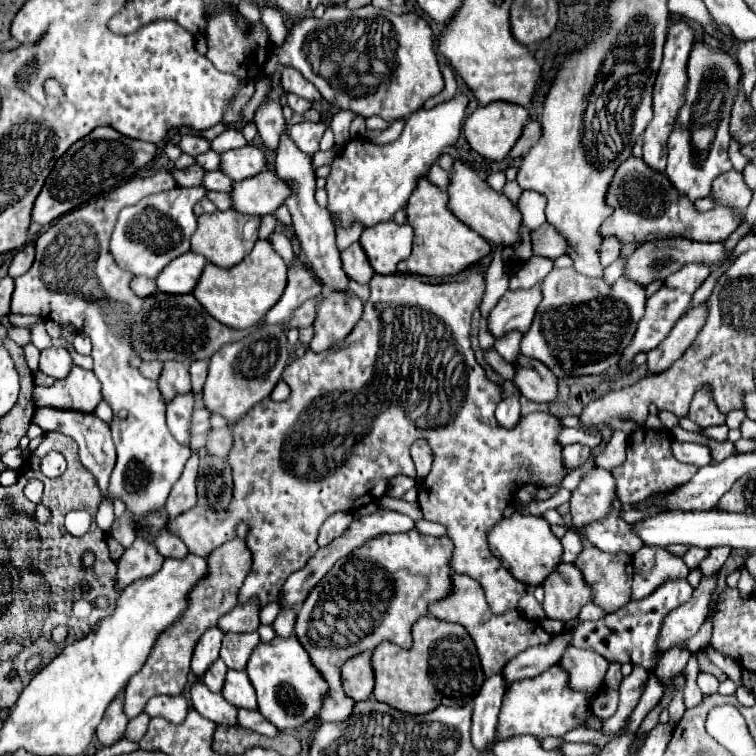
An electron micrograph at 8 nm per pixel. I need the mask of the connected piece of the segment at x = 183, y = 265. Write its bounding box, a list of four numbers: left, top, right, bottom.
[156,252,208,294]

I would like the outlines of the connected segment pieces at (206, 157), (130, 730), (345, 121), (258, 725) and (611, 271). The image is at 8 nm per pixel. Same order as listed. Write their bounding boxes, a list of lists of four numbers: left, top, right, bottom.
[[196,150,220,170],[124,712,150,742],[330,110,357,145],[238,708,278,736],[602,258,624,284]]

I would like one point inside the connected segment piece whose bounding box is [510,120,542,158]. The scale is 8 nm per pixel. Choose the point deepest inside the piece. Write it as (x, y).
(533, 131)

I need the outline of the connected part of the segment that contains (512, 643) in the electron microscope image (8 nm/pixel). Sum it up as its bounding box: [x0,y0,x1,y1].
[430,574,550,676]

